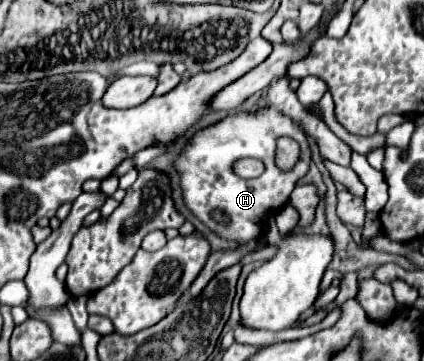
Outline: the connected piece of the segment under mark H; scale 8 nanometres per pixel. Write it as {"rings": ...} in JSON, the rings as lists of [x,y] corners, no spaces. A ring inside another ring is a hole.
{"rings":[[[264,106],[256,112],[244,112],[230,114],[222,118],[220,122],[196,130],[186,144],[182,146],[182,152],[174,160],[174,168],[180,176],[180,188],[186,208],[214,234],[218,234],[224,240],[234,240],[236,244],[250,242],[254,238],[262,238],[266,234],[264,218],[278,212],[280,206],[284,206],[290,198],[290,192],[294,190],[296,182],[308,172],[310,166],[310,144],[306,140],[306,134],[296,128],[292,118],[286,114],[280,114],[274,106]],[[278,136],[290,136],[300,144],[302,156],[294,170],[280,172],[274,164],[276,154],[276,138]],[[240,158],[258,158],[264,162],[266,172],[258,178],[244,180],[232,172],[232,166]],[[214,208],[224,210],[230,216],[228,226],[220,226],[210,218],[210,212]]]}

